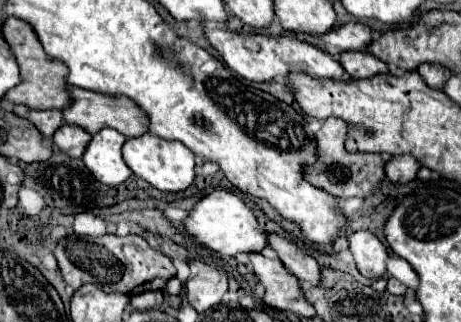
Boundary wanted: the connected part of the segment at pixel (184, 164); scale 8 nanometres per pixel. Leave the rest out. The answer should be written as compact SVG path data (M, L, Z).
M141 135L137 139L127 139L123 147L123 159L131 167L131 171L151 183L155 189L165 193L179 193L191 187L195 179L195 155L179 141L167 141L155 135Z

